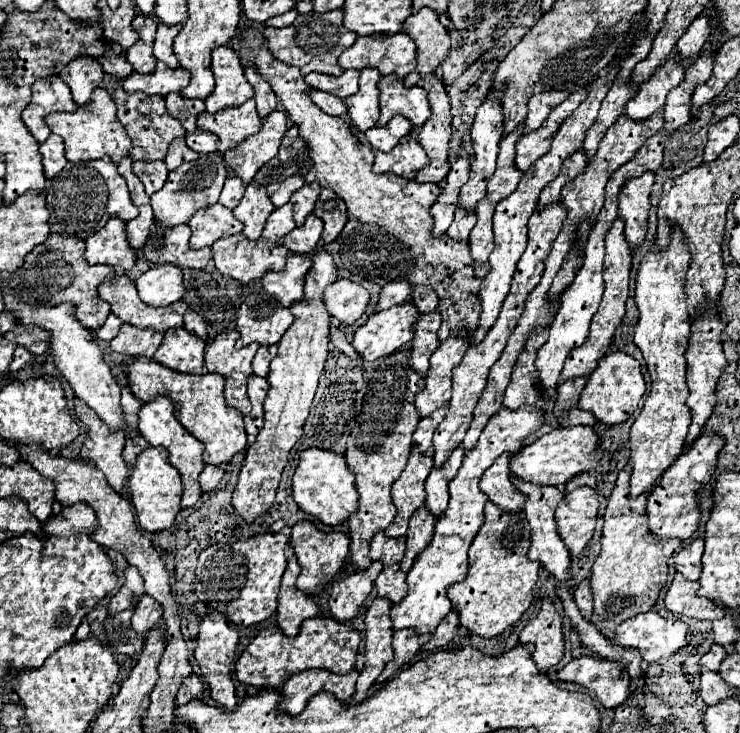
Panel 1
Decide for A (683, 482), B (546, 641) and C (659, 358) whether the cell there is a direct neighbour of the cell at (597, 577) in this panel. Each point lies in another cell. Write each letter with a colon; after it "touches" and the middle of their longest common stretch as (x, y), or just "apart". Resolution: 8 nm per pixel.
A: touches (649, 528)
B: apart
C: touches (628, 485)

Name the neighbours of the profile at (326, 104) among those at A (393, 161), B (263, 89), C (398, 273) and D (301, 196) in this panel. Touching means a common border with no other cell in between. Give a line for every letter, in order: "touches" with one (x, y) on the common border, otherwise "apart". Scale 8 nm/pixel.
A: apart
B: apart
C: touches (319, 107)
D: apart

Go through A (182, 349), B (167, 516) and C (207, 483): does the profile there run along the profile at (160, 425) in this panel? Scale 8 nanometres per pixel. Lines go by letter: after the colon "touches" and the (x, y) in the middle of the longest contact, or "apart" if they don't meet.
A: apart
B: touches (175, 469)
C: touches (198, 480)

